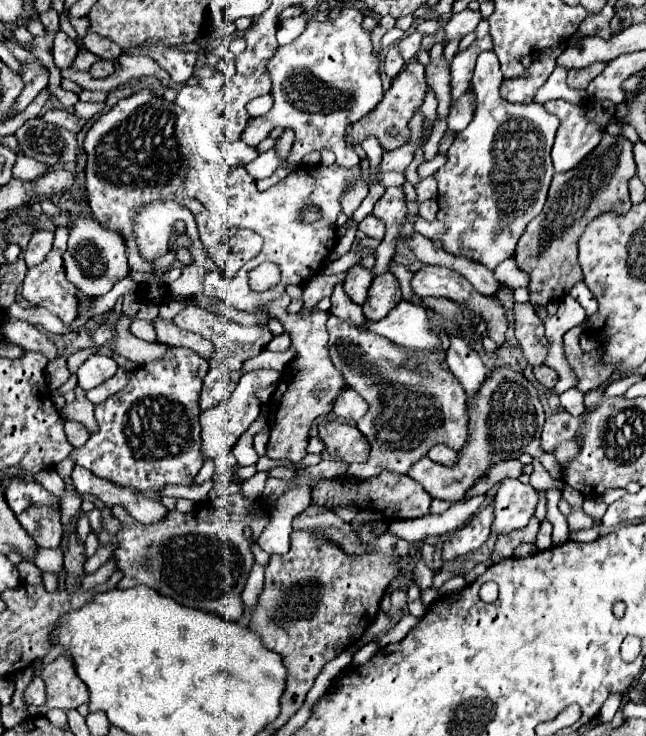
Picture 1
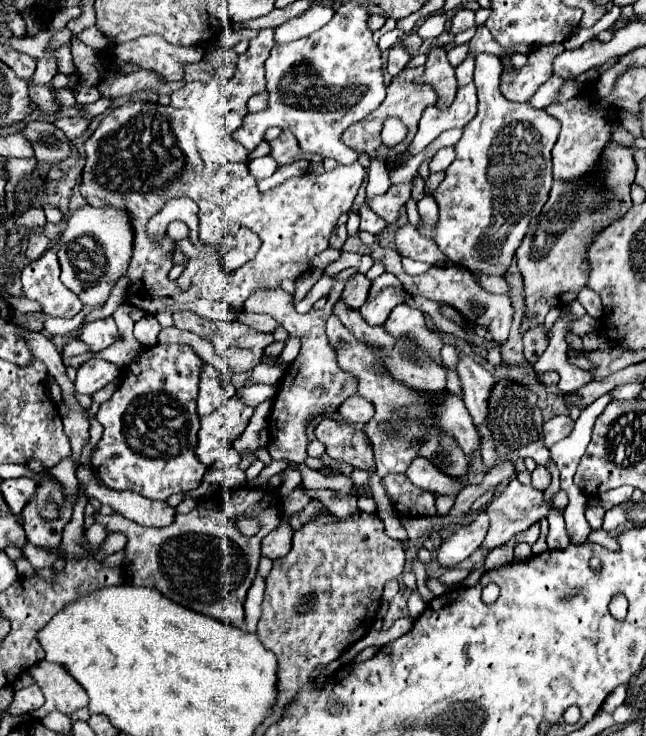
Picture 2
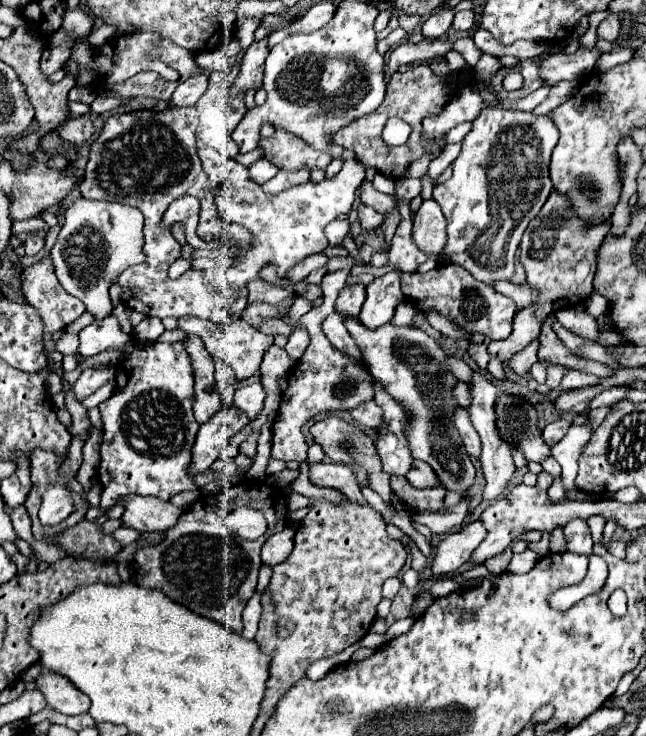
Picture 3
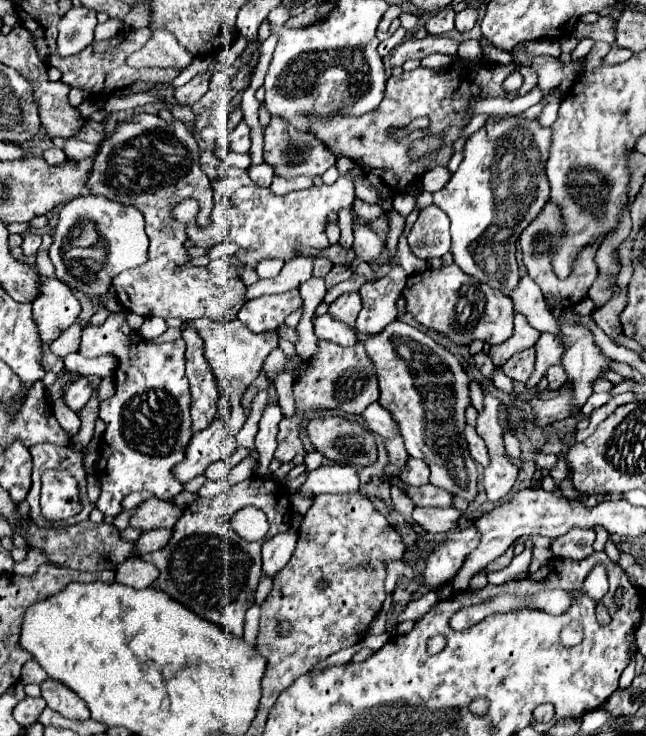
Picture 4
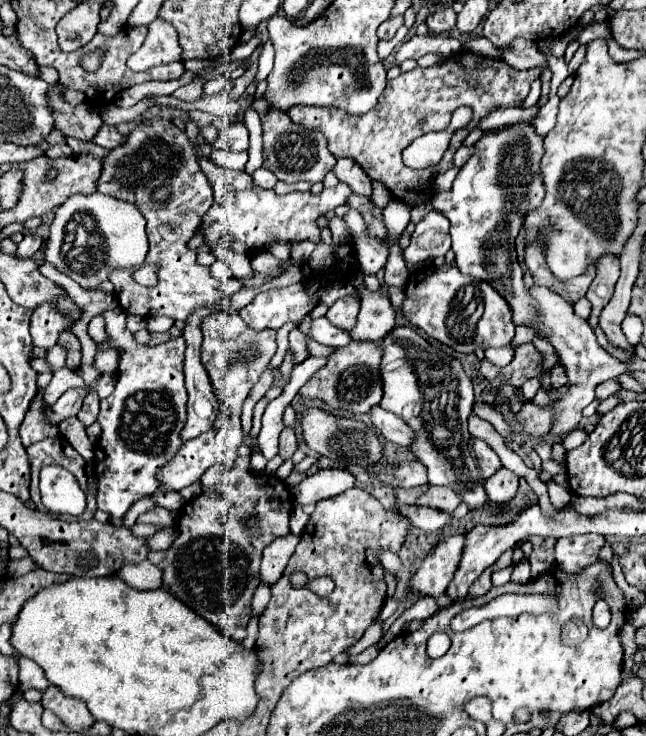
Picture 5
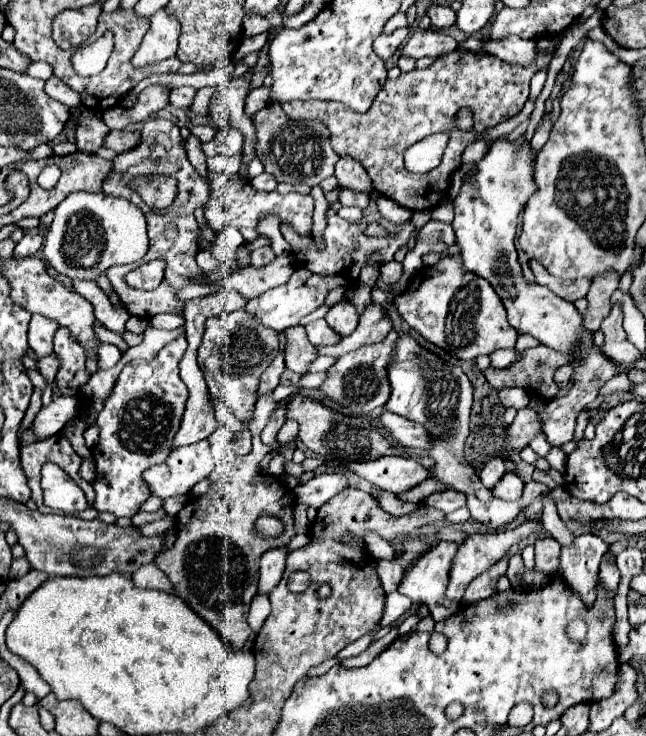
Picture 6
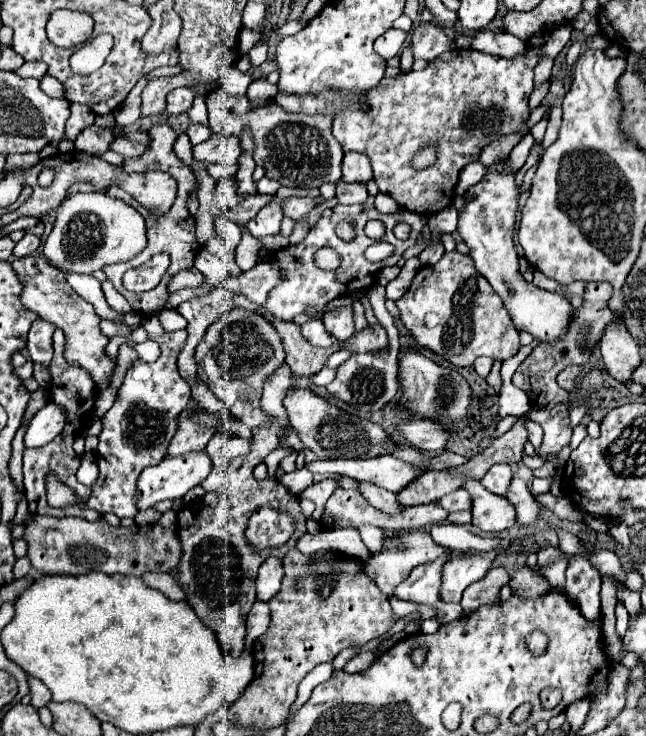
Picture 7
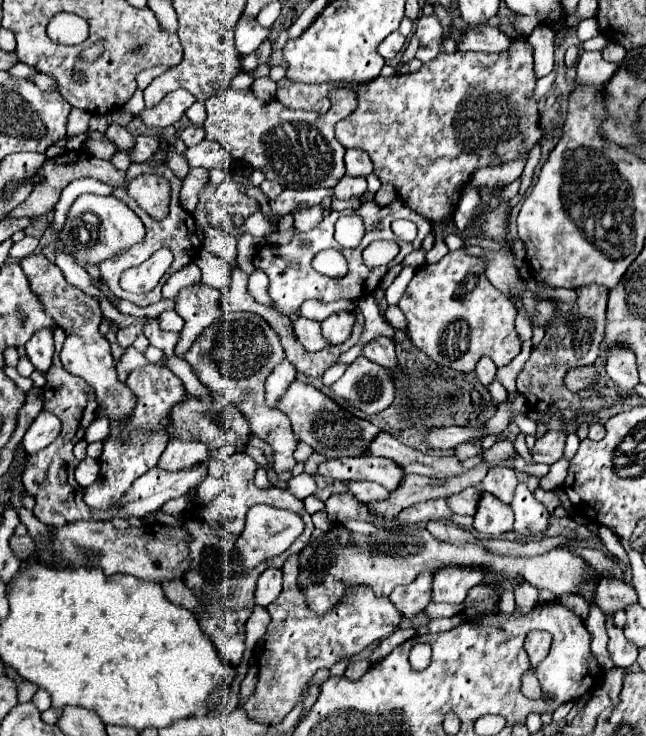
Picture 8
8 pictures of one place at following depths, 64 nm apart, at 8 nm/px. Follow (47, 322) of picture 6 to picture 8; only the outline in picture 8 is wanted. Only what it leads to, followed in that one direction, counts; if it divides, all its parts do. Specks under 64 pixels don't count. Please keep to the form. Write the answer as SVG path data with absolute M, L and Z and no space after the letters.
M40 328L32 334L32 338L26 342L26 356L30 362L40 370L46 372L52 364L54 354L54 342L52 342L52 328Z

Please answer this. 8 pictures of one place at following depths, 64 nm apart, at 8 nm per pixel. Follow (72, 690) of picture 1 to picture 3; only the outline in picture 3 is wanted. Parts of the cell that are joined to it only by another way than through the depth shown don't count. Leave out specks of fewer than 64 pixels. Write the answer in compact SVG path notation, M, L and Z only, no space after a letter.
M42 668L40 676L36 678L36 688L44 694L46 706L50 710L62 712L62 714L82 714L88 710L90 700L80 692L72 682L68 682L64 676Z

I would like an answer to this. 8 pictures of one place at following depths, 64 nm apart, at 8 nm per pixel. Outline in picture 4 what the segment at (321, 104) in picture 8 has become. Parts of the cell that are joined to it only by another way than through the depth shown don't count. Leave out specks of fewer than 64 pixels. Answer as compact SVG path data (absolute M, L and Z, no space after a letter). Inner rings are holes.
M456 60L454 64L450 64L444 70L432 70L432 68L416 68L412 72L402 72L400 76L392 76L386 82L386 92L384 92L384 100L380 102L380 106L376 108L376 112L368 112L364 116L340 116L336 120L328 120L328 124L322 124L318 130L318 138L336 154L336 156L348 156L352 158L356 164L360 164L360 168L364 168L364 172L372 172L376 174L384 184L388 184L390 188L394 188L396 192L406 190L412 182L418 182L420 176L430 170L436 164L446 166L450 156L452 156L452 144L458 138L460 128L470 120L470 116L460 116L456 112L462 112L468 104L470 98L474 96L506 96L502 82L504 78L518 70L524 76L524 84L518 90L518 96L528 94L536 84L538 84L538 76L536 70L532 66L516 66L514 62L508 66L502 64L490 64L486 60ZM420 116L430 118L430 126L424 130L412 130L402 142L396 142L392 138L388 138L388 128L392 126L404 126ZM426 136L438 136L444 140L444 144L440 146L440 150L436 150L434 154L422 156L422 158L410 158L410 148L416 140L422 140Z

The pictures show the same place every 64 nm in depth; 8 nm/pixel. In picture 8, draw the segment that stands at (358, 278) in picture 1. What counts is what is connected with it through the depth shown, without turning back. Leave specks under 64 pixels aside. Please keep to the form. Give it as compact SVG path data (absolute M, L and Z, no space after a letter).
M336 312L322 322L322 334L330 344L342 344L350 338L354 324L352 312Z

